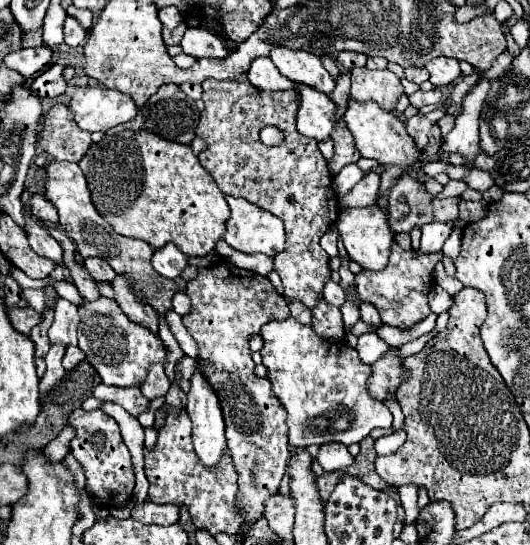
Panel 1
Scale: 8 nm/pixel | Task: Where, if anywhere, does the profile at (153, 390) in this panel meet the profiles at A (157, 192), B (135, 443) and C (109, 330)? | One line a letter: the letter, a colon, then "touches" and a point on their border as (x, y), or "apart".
A: apart
B: apart
C: touches (147, 372)

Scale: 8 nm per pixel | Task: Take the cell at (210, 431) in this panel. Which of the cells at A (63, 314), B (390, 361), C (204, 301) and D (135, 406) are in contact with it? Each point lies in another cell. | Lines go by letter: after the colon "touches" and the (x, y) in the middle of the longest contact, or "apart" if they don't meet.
A: apart
B: apart
C: touches (218, 399)
D: apart

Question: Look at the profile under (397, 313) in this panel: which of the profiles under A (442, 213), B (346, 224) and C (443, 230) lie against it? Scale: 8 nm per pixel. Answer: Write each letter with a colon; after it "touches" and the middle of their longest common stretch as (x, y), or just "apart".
A: apart
B: touches (385, 265)
C: touches (429, 253)

